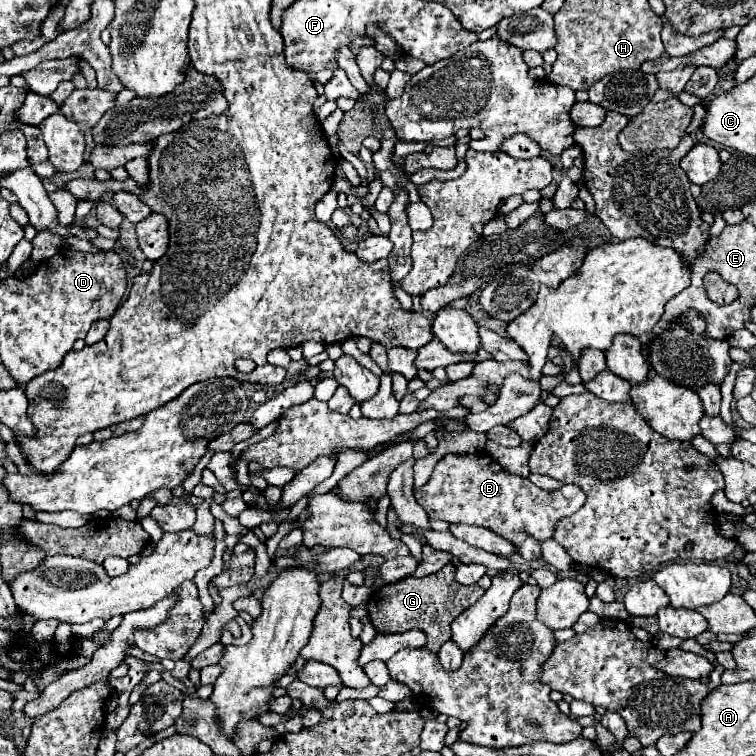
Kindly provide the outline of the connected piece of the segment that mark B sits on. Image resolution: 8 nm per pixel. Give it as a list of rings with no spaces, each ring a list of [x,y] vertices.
[[[486,451],[466,453],[466,455],[446,455],[442,457],[432,477],[422,489],[414,489],[414,497],[424,507],[430,519],[442,519],[446,523],[468,523],[492,529],[500,537],[516,545],[516,553],[526,561],[542,557],[540,545],[550,539],[554,525],[580,509],[586,495],[576,485],[562,485],[558,491],[544,491],[536,487],[530,479],[512,475],[504,471]]]

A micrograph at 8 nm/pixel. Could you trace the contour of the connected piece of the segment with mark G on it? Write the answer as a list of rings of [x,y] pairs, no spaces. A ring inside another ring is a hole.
[[[444,565],[438,573],[426,577],[406,577],[398,583],[388,583],[376,589],[376,595],[368,603],[368,615],[380,633],[402,633],[410,629],[420,629],[428,635],[426,649],[440,651],[440,647],[450,639],[450,623],[472,603],[484,595],[478,585],[460,585],[454,581],[454,565]]]

